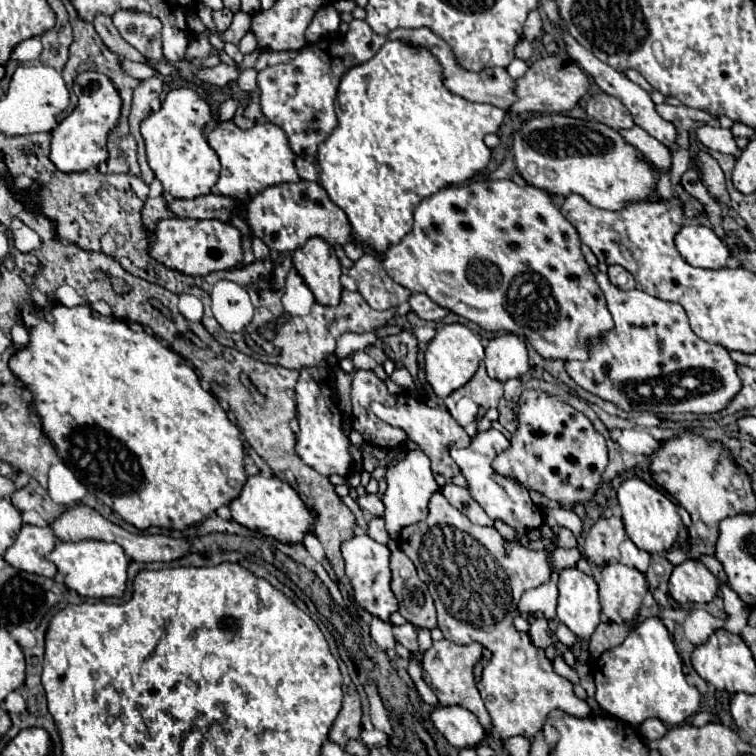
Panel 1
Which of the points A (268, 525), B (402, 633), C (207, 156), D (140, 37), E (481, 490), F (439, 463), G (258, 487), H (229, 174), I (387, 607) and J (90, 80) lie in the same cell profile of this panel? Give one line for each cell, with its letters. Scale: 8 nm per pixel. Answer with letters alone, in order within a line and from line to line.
A G
B
C
D
E
F
H
I
J

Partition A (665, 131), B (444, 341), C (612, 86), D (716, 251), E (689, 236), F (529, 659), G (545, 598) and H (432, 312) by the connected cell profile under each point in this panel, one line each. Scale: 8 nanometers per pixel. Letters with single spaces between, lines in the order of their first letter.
A C
B
D E
F
G
H

